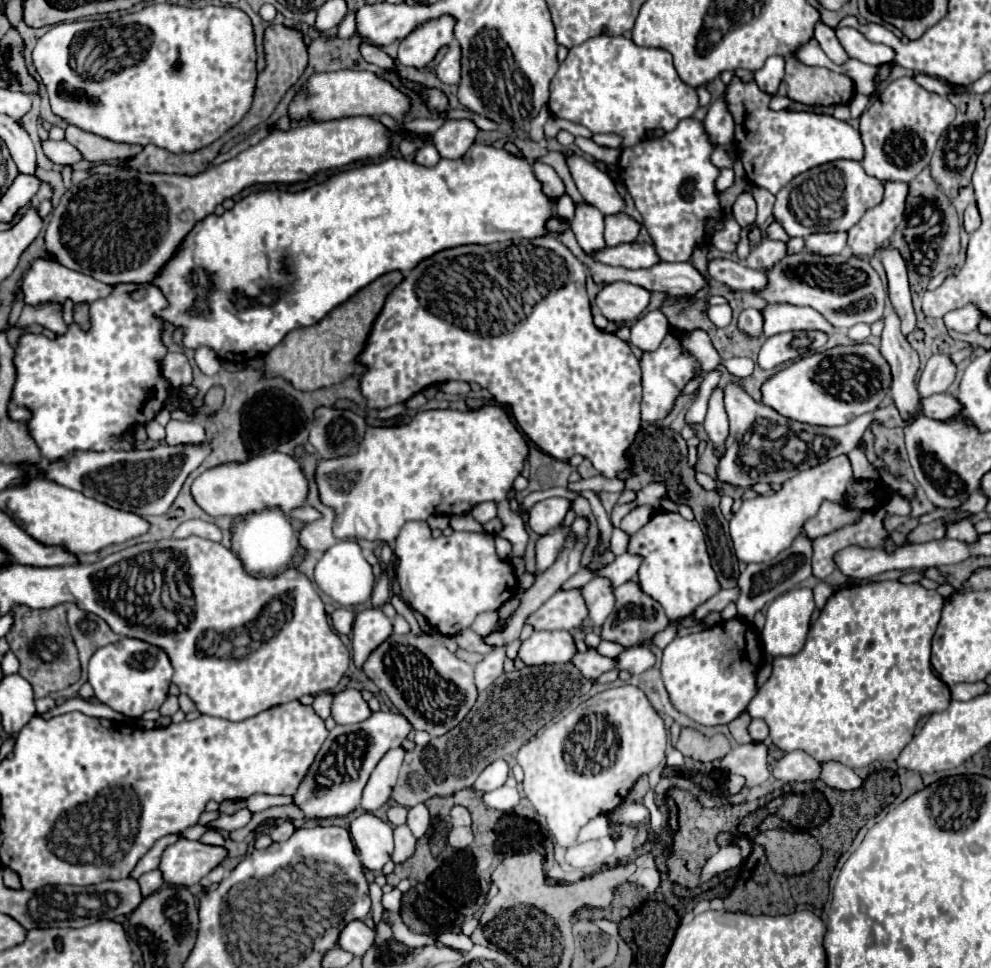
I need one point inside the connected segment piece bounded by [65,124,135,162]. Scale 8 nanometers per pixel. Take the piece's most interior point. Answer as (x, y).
(94, 148)

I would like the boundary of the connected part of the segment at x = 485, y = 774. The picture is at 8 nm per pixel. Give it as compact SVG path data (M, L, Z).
M495 760L493 764L489 764L489 766L481 772L481 776L479 776L479 780L475 782L473 788L475 788L475 790L483 790L483 792L495 790L495 788L499 788L499 786L505 784L507 774L509 774L509 764L507 764L505 760Z

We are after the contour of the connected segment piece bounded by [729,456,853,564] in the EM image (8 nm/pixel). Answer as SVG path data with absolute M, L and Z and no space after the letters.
M837 456L835 460L827 460L827 464L821 464L819 468L799 472L795 478L787 480L783 488L775 494L743 500L741 508L729 520L729 536L737 560L745 564L767 562L775 558L779 552L787 550L791 542L799 536L799 528L803 528L803 520L815 516L823 498L841 500L851 478L853 478L853 470L847 456Z

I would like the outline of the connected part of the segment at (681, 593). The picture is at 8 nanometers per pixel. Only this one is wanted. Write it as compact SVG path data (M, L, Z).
M655 512L651 522L631 536L629 552L645 558L639 568L639 584L665 608L671 620L691 616L695 608L705 604L721 590L699 524L695 520L685 520L681 514Z

